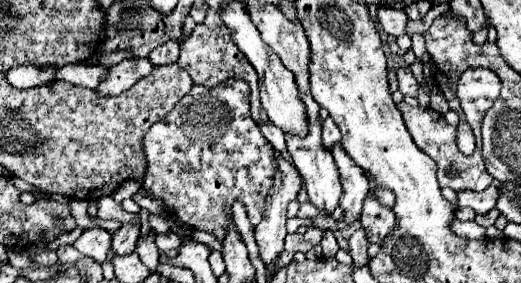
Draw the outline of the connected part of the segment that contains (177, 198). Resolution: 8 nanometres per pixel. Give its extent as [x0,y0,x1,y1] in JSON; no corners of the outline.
[144,80,276,240]

